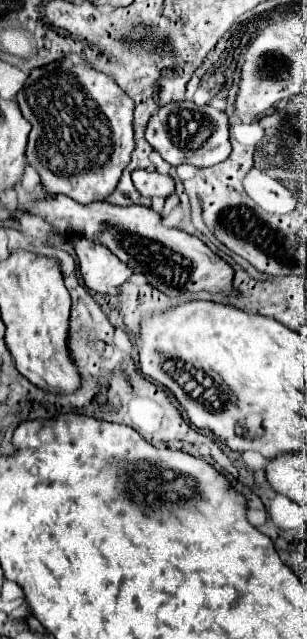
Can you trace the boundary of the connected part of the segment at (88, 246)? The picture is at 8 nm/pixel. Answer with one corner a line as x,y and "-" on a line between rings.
74,238
74,250
80,260
84,286
96,294
114,294
132,276
128,266
98,242

